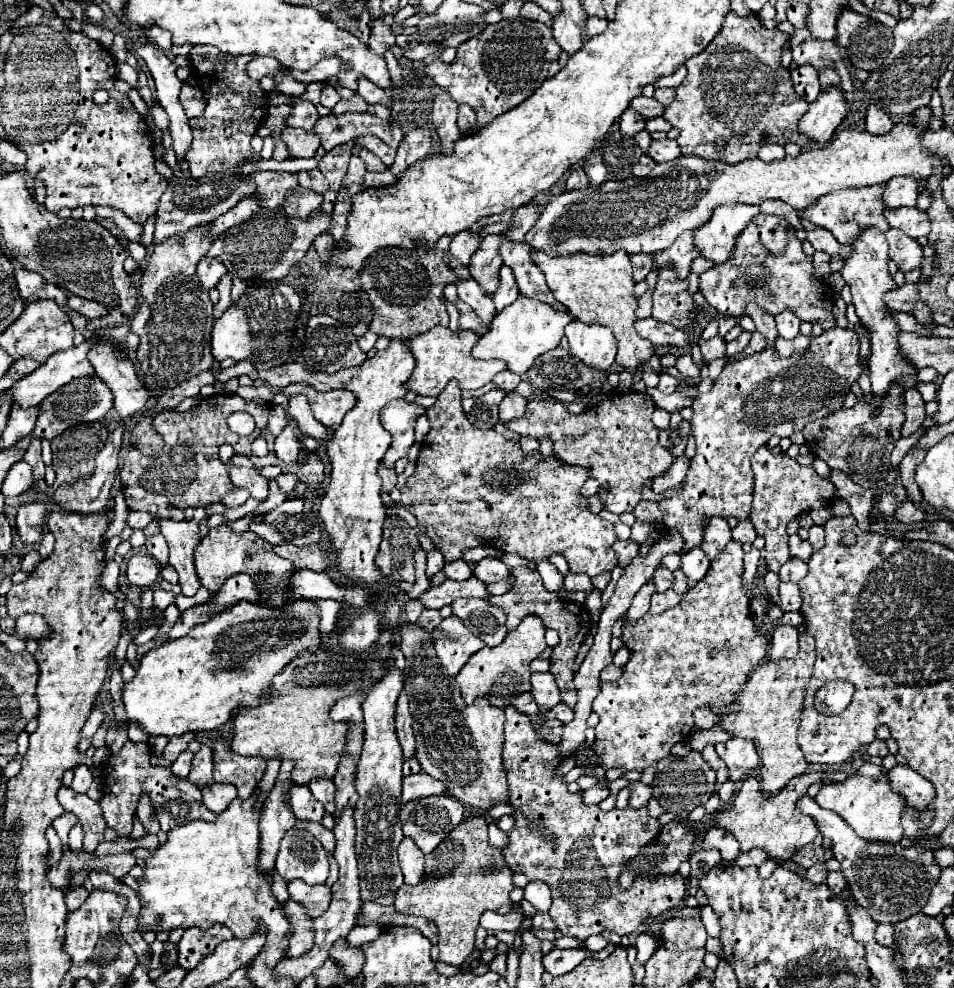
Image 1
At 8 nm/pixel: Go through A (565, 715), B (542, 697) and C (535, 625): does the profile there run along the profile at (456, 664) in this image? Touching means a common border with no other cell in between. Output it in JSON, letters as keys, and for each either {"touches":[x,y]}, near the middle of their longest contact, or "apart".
{"A":"apart","B":"apart","C":{"touches":[468,660]}}

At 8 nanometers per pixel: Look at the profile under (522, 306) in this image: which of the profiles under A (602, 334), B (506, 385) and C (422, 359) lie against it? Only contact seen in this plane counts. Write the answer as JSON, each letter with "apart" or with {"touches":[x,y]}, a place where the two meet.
{"A":{"touches":[565,326]},"B":{"touches":[516,372]},"C":{"touches":[487,359]}}

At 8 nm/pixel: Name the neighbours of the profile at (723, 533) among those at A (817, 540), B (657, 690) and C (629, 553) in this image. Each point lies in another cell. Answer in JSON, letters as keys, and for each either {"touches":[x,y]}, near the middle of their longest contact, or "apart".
{"A":"apart","B":{"touches":[722,550]},"C":"apart"}

